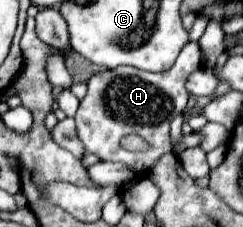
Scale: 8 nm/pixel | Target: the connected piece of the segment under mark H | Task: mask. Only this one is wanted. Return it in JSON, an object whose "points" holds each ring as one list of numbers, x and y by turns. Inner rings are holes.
{"points":[[188,42,174,66,166,72,144,72,130,66,118,66,116,70,106,70,102,74,94,74,88,80,88,94,80,100,80,108,74,116,76,132,88,152,94,152,98,158,106,158,112,162,124,162,138,178,148,174,152,166,166,154,172,152,170,144,170,122,184,112,188,104,188,92,184,88,186,76,200,68,200,46,198,42],[136,132,148,140,150,148,146,152,128,152,120,148,120,138]]}

